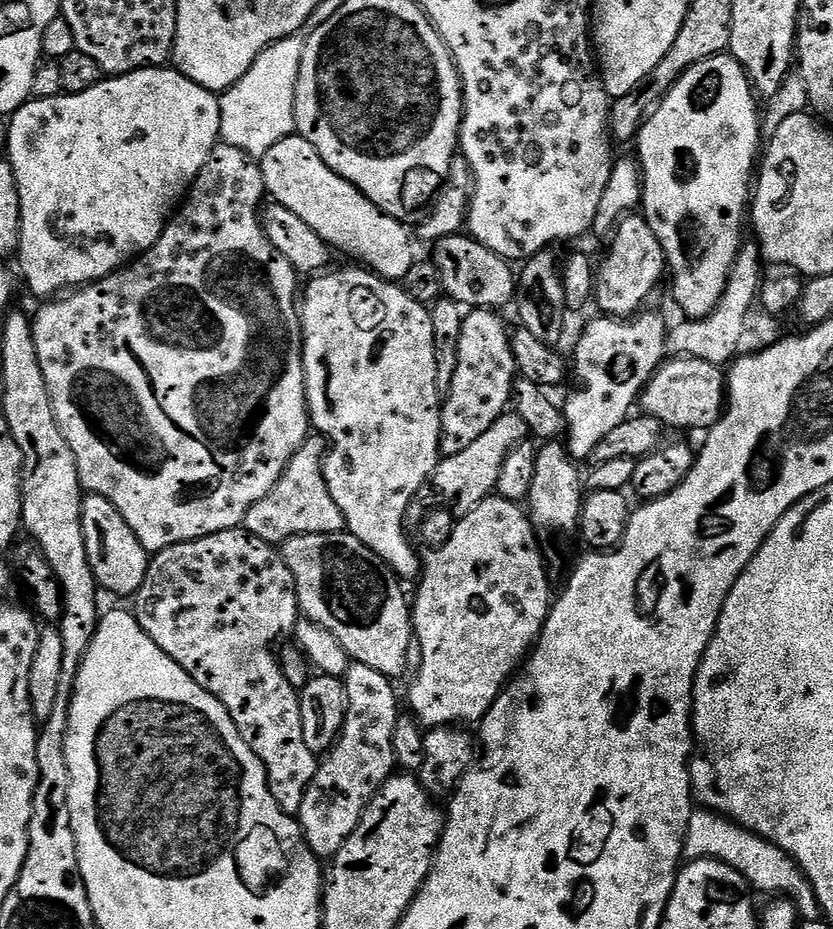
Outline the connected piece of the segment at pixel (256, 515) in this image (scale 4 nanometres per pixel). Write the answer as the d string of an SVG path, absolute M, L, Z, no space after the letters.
M305 446L296 452L288 464L284 477L266 498L253 504L244 519L243 527L250 534L262 538L273 546L282 546L292 536L308 534L334 534L345 531L346 525L338 502L330 498L330 490L324 477L322 456Z

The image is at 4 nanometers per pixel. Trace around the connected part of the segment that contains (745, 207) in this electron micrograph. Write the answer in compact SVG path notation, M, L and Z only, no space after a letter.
M730 54L715 56L690 66L690 70L686 70L682 74L680 81L657 104L655 112L645 120L638 133L638 145L640 144L638 163L644 177L642 215L648 221L650 230L654 230L654 234L662 246L666 268L670 273L670 280L672 276L672 296L676 299L677 306L685 312L684 316L689 321L704 320L716 311L720 300L724 296L724 291L727 290L732 268L735 266L736 259L739 256L742 245L742 237L740 238L740 235L744 232L744 224L746 228L746 217L750 212L750 193L754 188L754 173L758 168L758 153L761 151L762 116L759 111L756 113L756 102L758 102L757 93L754 91L753 85L749 83L748 76L744 73L744 67Z

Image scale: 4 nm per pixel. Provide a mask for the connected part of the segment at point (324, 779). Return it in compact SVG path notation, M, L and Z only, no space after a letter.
M352 662L348 665L348 674L343 677L348 688L348 717L340 738L332 745L331 752L319 761L316 777L309 788L300 807L298 819L304 830L304 839L311 846L312 852L321 858L335 858L342 846L354 834L368 809L368 803L380 793L380 788L394 775L398 765L396 762L396 692L393 681L378 674L378 670L370 670L370 666Z

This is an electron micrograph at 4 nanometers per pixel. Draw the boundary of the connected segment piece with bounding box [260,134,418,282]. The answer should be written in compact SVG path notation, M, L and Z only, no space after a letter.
M298 134L290 135L272 146L260 158L260 165L267 195L297 214L331 249L340 250L384 280L405 281L418 260L407 225L390 218L351 182L334 174L310 142Z

